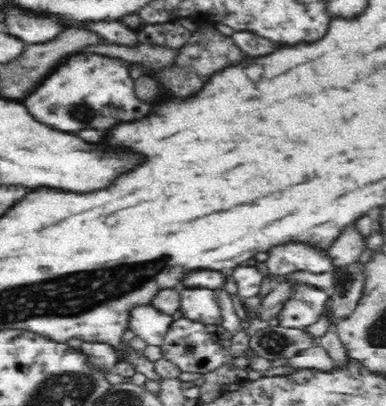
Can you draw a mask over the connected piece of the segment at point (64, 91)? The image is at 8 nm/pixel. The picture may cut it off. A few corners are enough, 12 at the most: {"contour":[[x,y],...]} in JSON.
{"contour":[[74,53],[27,96],[75,132],[143,118],[132,63]]}

